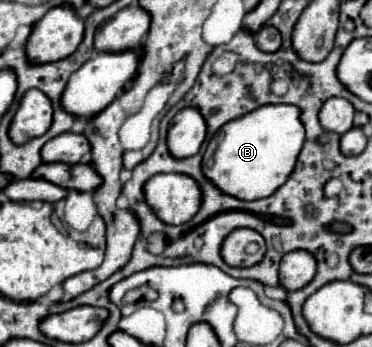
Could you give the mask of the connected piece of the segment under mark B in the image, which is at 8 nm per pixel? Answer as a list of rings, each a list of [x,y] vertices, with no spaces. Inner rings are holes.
[[[263,105],[225,123],[209,141],[203,155],[203,175],[225,195],[257,201],[273,195],[291,175],[305,141],[299,111],[293,105]]]

